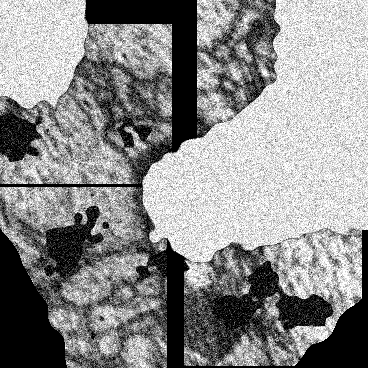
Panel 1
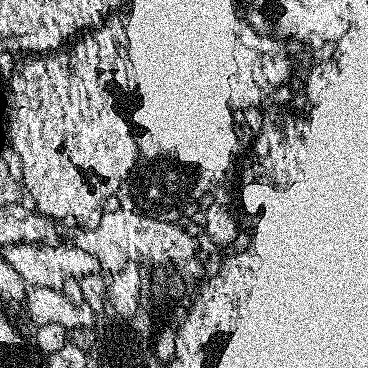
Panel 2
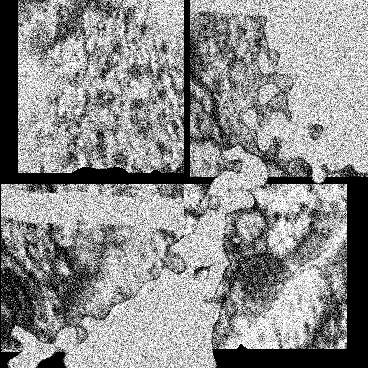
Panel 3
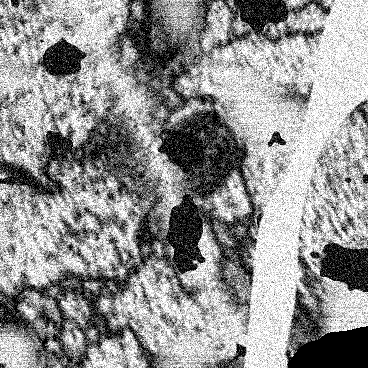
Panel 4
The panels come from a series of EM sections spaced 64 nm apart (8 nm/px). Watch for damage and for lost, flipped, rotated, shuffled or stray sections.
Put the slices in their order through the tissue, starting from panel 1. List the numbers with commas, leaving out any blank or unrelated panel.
1, 2, 3, 4

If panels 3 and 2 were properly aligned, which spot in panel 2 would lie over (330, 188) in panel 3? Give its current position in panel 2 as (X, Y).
(144, 236)

